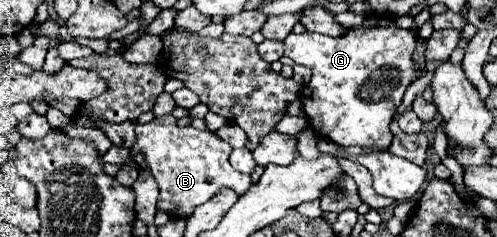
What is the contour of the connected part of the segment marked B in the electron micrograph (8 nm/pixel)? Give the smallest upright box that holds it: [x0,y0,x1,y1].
[131,113,251,219]

